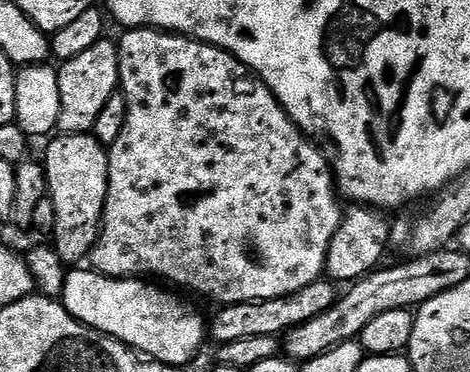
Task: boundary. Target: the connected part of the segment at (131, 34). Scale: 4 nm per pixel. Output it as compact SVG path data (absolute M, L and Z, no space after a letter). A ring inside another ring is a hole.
M131 28L123 39L118 39L119 47L119 85L127 101L125 128L121 136L109 148L109 192L103 209L103 225L99 227L99 238L89 255L90 265L95 273L106 278L134 278L156 274L164 283L172 287L184 286L196 290L203 298L212 298L215 304L232 306L242 302L264 302L281 296L289 296L309 284L320 281L327 268L329 244L342 222L344 211L339 210L340 195L337 183L327 164L327 157L320 147L301 133L285 108L273 96L273 92L258 76L246 76L234 86L231 81L241 71L241 63L219 46L199 42L166 30L154 28Z

